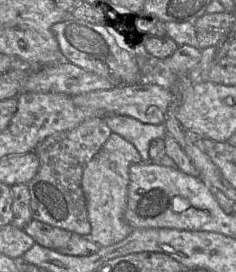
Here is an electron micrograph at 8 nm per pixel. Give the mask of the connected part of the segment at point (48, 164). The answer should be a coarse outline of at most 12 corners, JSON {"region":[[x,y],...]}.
{"region":[[93,117],[36,146],[33,219],[89,237],[83,170],[112,130]]}

